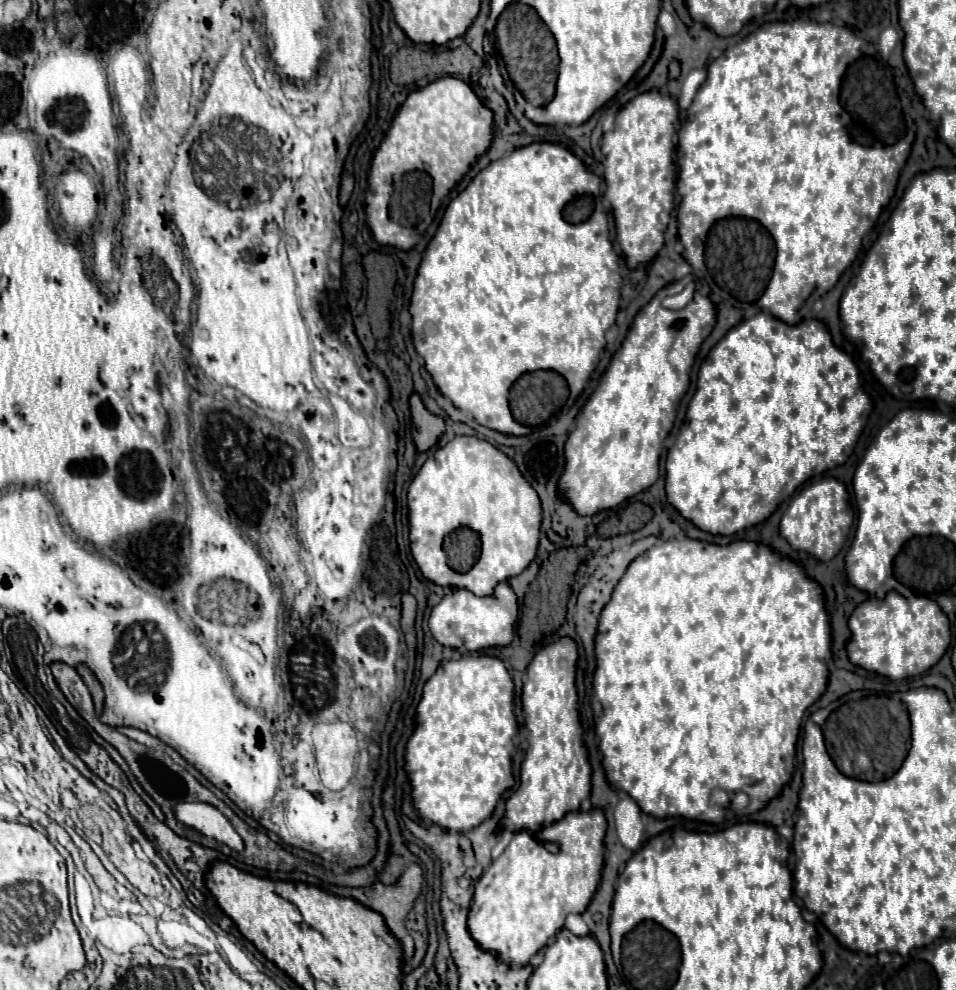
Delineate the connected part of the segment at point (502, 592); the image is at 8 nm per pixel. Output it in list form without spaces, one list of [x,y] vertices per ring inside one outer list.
[[[500,582],[494,590],[492,596],[474,596],[472,592],[468,592],[466,588],[456,588],[452,594],[444,596],[440,600],[440,604],[432,610],[430,614],[430,620],[428,620],[428,626],[434,634],[434,638],[444,644],[444,646],[450,646],[450,648],[458,648],[462,650],[462,646],[468,650],[468,652],[474,652],[474,650],[482,650],[482,648],[492,648],[492,646],[508,646],[514,638],[514,626],[516,626],[516,620],[518,620],[518,600],[516,600],[516,594],[512,592],[510,584],[508,582]]]

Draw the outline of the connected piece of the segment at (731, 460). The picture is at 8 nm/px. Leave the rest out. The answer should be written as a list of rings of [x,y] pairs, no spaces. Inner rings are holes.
[[[760,312],[754,318],[748,318],[744,322],[740,322],[738,326],[734,326],[708,354],[708,358],[704,360],[700,372],[698,372],[698,390],[688,406],[686,412],[686,420],[684,426],[680,428],[680,434],[674,442],[674,446],[668,452],[666,458],[666,494],[670,504],[690,522],[694,522],[700,530],[706,530],[710,534],[724,534],[730,536],[738,530],[750,528],[758,522],[764,522],[776,508],[780,502],[784,502],[788,496],[792,496],[798,486],[802,486],[804,482],[808,482],[814,476],[824,474],[826,470],[838,466],[840,462],[846,462],[848,456],[852,454],[858,436],[862,432],[862,416],[864,416],[864,424],[872,412],[872,400],[870,396],[864,392],[862,384],[858,382],[858,366],[852,360],[852,356],[848,356],[846,352],[838,350],[832,342],[832,336],[826,328],[826,324],[822,320],[810,318],[810,322],[800,322],[796,326],[784,324],[782,320],[776,320],[772,314],[768,312]]]

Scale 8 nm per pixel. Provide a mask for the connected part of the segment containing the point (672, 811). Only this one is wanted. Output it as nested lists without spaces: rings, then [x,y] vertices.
[[[672,538],[666,540],[658,546],[652,546],[650,550],[644,552],[644,556],[638,556],[630,566],[628,572],[620,578],[620,584],[616,586],[616,592],[612,594],[612,600],[606,604],[602,616],[600,616],[600,624],[598,624],[598,636],[596,636],[596,672],[594,672],[594,700],[592,700],[592,710],[594,710],[594,718],[596,718],[596,732],[600,736],[600,750],[602,750],[602,764],[606,770],[606,776],[610,780],[610,784],[614,784],[616,788],[622,788],[624,792],[628,792],[638,806],[646,812],[652,814],[656,818],[664,818],[664,816],[682,816],[682,818],[698,818],[698,820],[706,820],[706,814],[712,812],[712,804],[710,804],[710,794],[714,788],[722,788],[728,794],[736,794],[736,792],[746,792],[750,796],[750,804],[748,804],[748,814],[760,810],[764,804],[768,804],[772,798],[776,798],[782,792],[782,786],[790,782],[792,778],[792,770],[794,770],[794,758],[796,758],[796,744],[800,735],[800,728],[803,716],[806,710],[824,694],[826,684],[828,684],[828,656],[830,652],[830,644],[832,644],[832,630],[830,630],[830,616],[826,612],[824,606],[824,590],[822,586],[808,578],[804,566],[794,560],[786,560],[782,558],[778,552],[774,552],[772,548],[768,548],[766,544],[756,544],[756,542],[746,542],[746,540],[736,540],[730,542],[726,546],[718,546],[718,544],[710,544],[710,542],[702,542],[702,540],[692,540],[692,538]]]

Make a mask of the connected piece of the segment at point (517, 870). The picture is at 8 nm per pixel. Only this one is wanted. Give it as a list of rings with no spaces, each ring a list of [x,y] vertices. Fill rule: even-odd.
[[[576,810],[568,812],[562,820],[538,830],[528,832],[520,830],[506,846],[506,850],[488,866],[488,870],[480,876],[474,892],[472,910],[468,916],[468,926],[472,938],[484,948],[496,952],[504,962],[528,964],[530,958],[548,946],[560,928],[564,928],[564,920],[570,912],[582,914],[590,904],[592,894],[598,888],[602,866],[604,866],[604,834],[606,834],[606,818],[604,810]],[[546,842],[558,842],[560,852],[552,854],[546,850]]]

